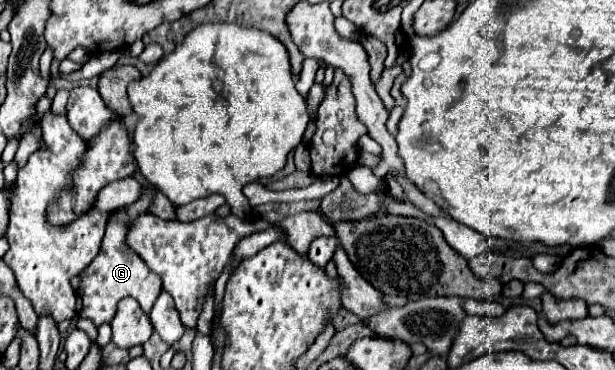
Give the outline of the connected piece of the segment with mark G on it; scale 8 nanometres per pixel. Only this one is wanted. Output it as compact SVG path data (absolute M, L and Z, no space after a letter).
M135 170L133 178L137 182L141 182L141 186L143 186L143 194L141 194L139 202L135 202L127 208L119 208L119 210L111 212L101 250L95 256L95 260L91 262L91 266L81 272L81 288L77 290L77 316L93 320L97 326L103 324L103 322L111 322L111 318L115 316L115 310L117 310L117 302L121 298L133 296L139 302L139 306L145 312L149 312L153 308L157 296L161 294L161 278L155 272L151 272L147 268L147 264L139 258L139 254L135 254L125 242L129 224L137 216L149 212L149 206L155 198L155 188L143 178L143 174L139 174L139 170Z

